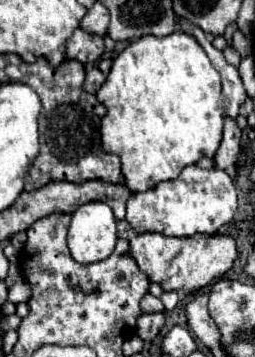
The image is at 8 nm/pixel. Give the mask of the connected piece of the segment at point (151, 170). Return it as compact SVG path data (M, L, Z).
M175 31L163 39L145 35L133 41L113 61L97 99L107 107L101 121L103 151L121 157L125 185L133 193L177 179L183 167L217 153L223 133L219 73L193 35Z

